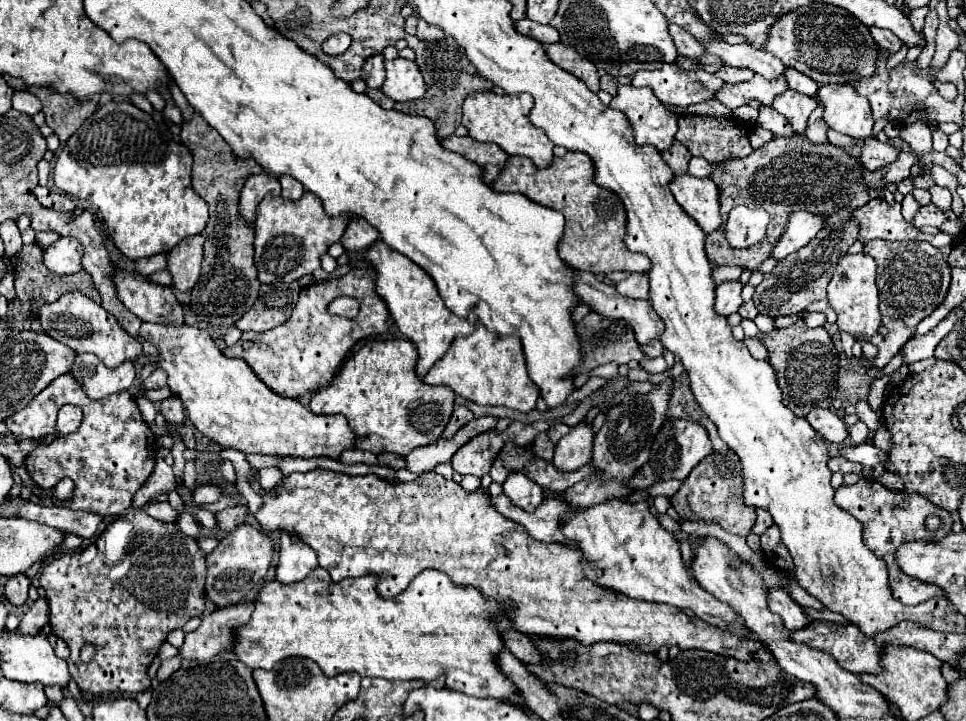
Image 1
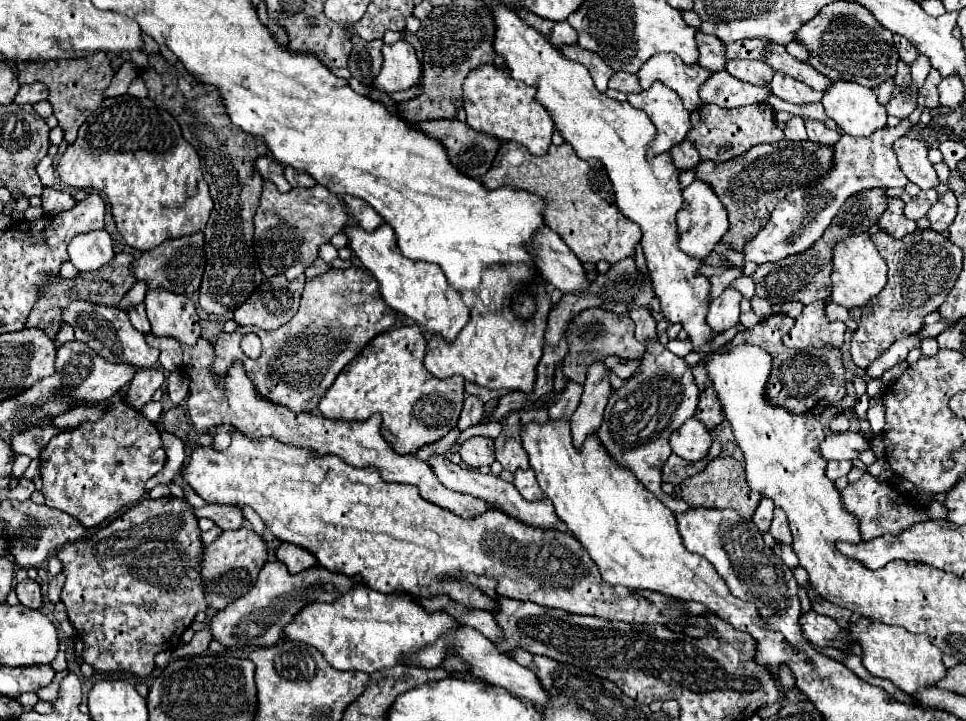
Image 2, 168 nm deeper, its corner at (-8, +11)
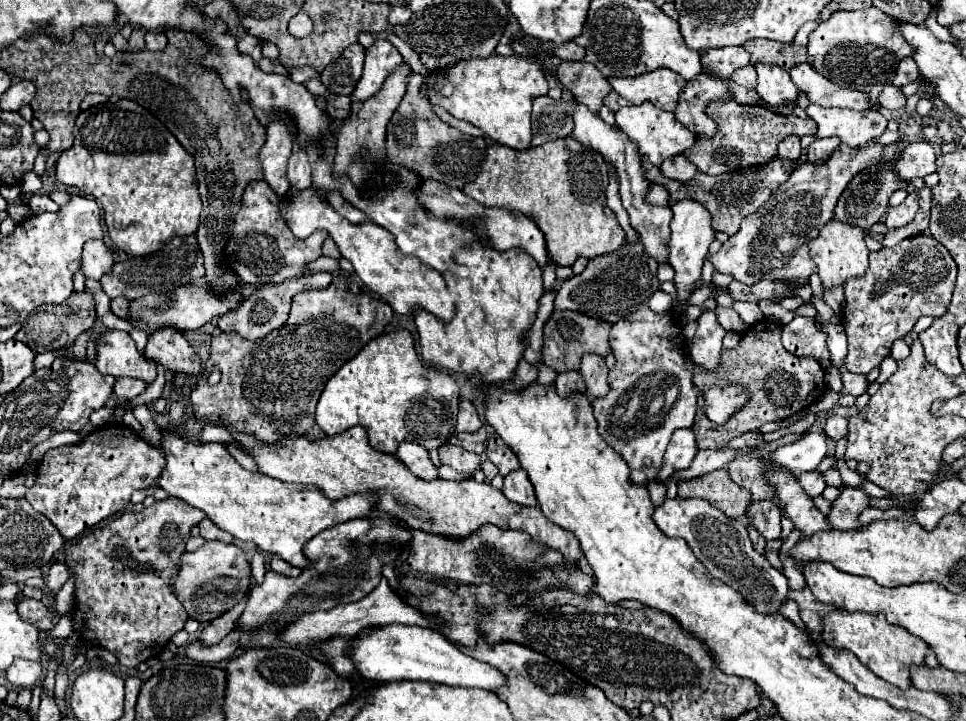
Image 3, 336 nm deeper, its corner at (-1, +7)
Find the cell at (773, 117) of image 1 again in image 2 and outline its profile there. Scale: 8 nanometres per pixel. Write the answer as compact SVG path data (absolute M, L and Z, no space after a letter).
M791 115L791 119L785 123L783 133L785 133L785 137L787 137L787 139L791 139L791 141L807 139L807 131L805 131L803 119L801 119L799 115Z

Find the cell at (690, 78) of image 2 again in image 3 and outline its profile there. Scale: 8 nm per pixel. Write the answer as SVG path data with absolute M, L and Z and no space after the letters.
M656 69L640 77L616 77L608 81L612 89L632 105L642 105L650 101L652 105L664 111L676 109L680 89L686 85L686 81L680 79L680 75L674 75L674 71L668 69Z

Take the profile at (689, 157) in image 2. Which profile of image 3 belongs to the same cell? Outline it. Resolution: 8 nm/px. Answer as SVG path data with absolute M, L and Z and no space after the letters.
M676 155L676 159L666 159L660 167L662 175L674 181L690 181L696 175L696 167L692 167L692 163L688 163L688 159L684 155Z

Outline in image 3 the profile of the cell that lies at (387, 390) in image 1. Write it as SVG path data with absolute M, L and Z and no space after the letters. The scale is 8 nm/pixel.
M398 329L372 339L330 377L316 407L316 423L326 435L360 425L368 433L368 443L380 453L392 455L402 441L438 449L456 431L458 403L454 377L426 365L414 349L410 331Z

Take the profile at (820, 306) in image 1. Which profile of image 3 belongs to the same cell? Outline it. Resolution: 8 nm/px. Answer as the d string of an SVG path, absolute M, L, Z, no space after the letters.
M796 317L788 325L782 325L782 345L792 355L812 355L822 363L822 367L830 367L826 335L816 329L814 319Z

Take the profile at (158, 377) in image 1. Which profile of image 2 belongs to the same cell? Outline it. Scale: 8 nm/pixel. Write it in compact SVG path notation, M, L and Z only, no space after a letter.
M139 369L127 389L125 401L135 407L141 409L147 401L151 401L153 393L165 383L165 373L161 369Z

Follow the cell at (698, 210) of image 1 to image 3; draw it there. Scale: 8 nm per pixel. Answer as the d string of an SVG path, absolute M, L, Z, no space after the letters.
M678 203L676 207L672 207L674 217L670 223L670 241L668 241L668 263L674 269L674 285L678 289L678 299L686 301L690 297L690 293L694 291L696 283L700 283L700 273L702 273L702 265L704 265L704 257L708 253L710 243L714 241L714 231L712 231L712 217L708 215L708 211L704 211L704 207L700 207L700 203Z

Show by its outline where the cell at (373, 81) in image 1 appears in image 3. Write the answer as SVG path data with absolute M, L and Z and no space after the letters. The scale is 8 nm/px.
M354 43L342 51L342 55L326 65L320 71L322 85L336 95L350 95L362 75L364 65L364 47L360 43Z

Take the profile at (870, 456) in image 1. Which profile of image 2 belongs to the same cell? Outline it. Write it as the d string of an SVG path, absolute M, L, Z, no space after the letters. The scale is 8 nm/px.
M855 431L847 433L827 433L825 441L821 443L821 455L825 459L855 459L861 451L871 449L871 443Z

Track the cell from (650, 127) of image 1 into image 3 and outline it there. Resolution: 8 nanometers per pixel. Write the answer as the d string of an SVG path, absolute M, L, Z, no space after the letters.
M642 103L638 107L636 105L622 107L616 113L616 123L628 135L628 139L638 145L642 159L650 161L656 167L660 167L664 159L676 157L684 153L688 147L692 147L692 143L696 143L696 135L692 135L682 123L676 123L672 113L660 111L658 107L652 107L652 103Z

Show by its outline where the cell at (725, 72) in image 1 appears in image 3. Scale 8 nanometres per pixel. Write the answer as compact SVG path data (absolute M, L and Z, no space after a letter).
M754 65L742 67L742 69L736 71L730 79L732 79L734 83L746 87L746 89L756 89L756 69L754 69Z

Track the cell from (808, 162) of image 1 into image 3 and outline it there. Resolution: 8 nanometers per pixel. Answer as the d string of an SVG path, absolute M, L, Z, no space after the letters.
M776 157L772 159L772 163L766 163L764 167L750 167L744 171L734 171L728 175L724 173L718 177L696 173L694 179L688 183L672 183L672 179L664 179L664 175L660 175L660 169L652 167L652 163L642 161L642 167L644 167L644 179L648 183L662 185L670 193L670 205L684 199L698 201L710 211L714 231L722 231L726 235L734 235L740 227L740 221L746 215L750 215L752 209L764 205L768 201L768 195L772 195L772 191L776 191L776 187L780 187L780 183L784 183L784 179L788 179L788 175L796 169L794 163L784 163L784 159Z

